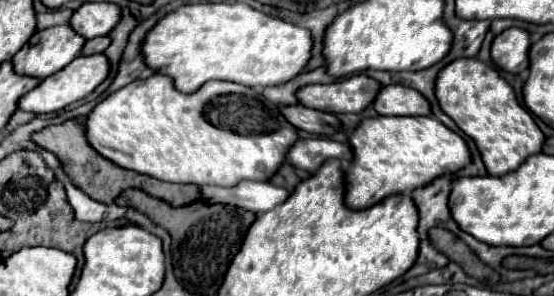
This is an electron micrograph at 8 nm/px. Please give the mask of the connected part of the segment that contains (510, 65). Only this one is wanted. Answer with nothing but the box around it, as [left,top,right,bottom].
[492,28,530,74]

